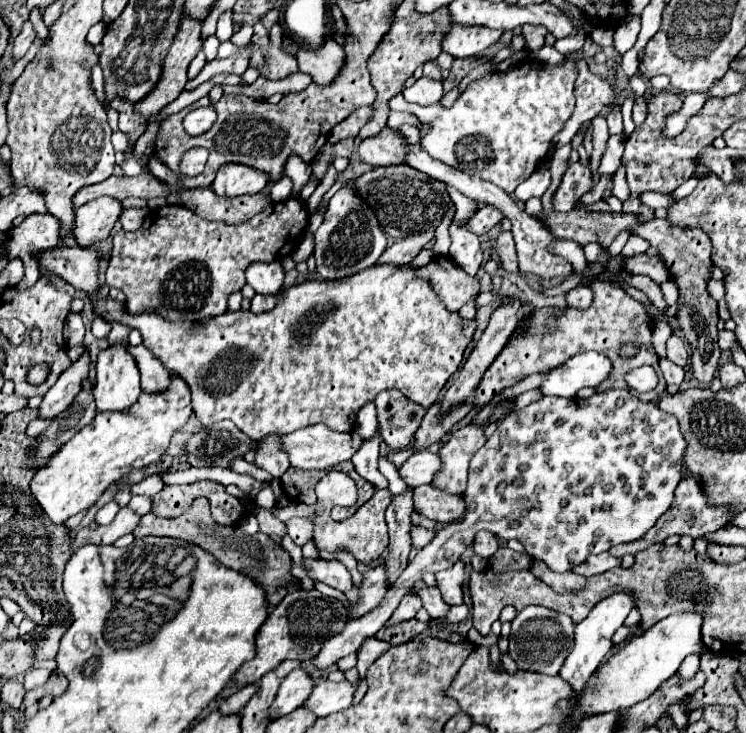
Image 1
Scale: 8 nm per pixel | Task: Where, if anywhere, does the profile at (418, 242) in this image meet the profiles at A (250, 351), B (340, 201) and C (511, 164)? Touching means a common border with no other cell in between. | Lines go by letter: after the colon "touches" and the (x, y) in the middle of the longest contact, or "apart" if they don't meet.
A: touches (390, 263)
B: touches (382, 252)
C: apart

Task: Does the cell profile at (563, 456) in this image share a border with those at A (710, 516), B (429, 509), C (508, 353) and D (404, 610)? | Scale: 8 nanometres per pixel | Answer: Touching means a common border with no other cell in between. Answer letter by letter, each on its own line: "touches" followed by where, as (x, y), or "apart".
A: touches (654, 523)
B: touches (462, 515)
C: touches (611, 389)
D: touches (397, 606)

